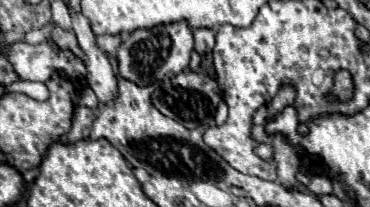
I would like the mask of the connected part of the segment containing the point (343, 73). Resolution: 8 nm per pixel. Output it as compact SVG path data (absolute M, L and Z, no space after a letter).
M338 70L334 76L334 86L330 90L332 98L338 102L346 102L352 98L352 74L348 70Z

